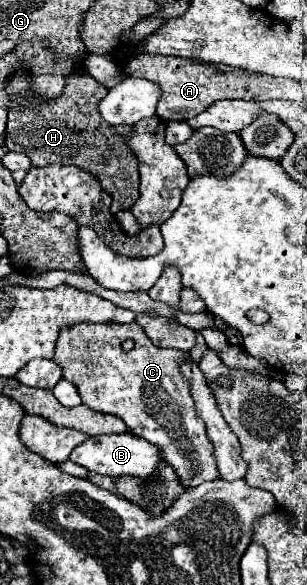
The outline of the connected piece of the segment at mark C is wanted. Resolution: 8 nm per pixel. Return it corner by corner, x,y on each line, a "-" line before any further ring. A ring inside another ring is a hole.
130,322
130,324
76,324
68,330
62,330
58,344
56,344
56,354
54,354
54,362
58,366
62,366
62,376
66,380
70,380
72,384
76,384
80,398
88,408
122,418
132,434
142,436
148,442
162,448
162,456
166,458
166,462
176,470
176,474
180,476
184,486
192,488
202,482
216,480
216,478
220,478
220,474
216,470
212,444
206,436
206,426
198,418
198,414
194,410
194,400
190,396
188,382
184,380
184,376
178,370
178,362
182,358
184,358
184,354
180,350
174,352
174,350
156,348
144,336
142,328
136,322
-
128,338
134,340
132,350
122,348
122,342

